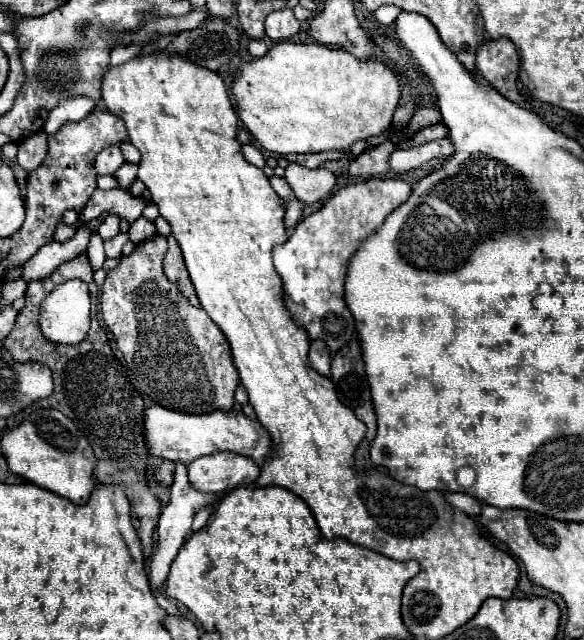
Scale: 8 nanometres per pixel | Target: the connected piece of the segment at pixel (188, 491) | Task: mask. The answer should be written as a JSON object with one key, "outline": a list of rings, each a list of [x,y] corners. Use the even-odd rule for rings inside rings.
{"outline":[[[175,462],[175,480],[173,480],[173,486],[171,486],[171,500],[169,500],[169,504],[167,504],[167,506],[163,508],[163,512],[161,512],[161,518],[159,518],[159,524],[157,524],[159,542],[157,542],[155,552],[153,552],[151,558],[149,558],[149,584],[151,584],[151,592],[153,592],[155,600],[159,602],[159,606],[165,608],[167,614],[171,614],[171,616],[183,618],[179,606],[177,606],[171,598],[167,598],[165,594],[161,594],[161,586],[163,586],[167,574],[169,574],[169,566],[171,566],[173,558],[177,556],[179,548],[183,546],[185,538],[187,538],[189,532],[191,532],[189,528],[191,528],[191,524],[193,524],[195,512],[197,512],[199,508],[203,508],[203,504],[213,504],[213,500],[217,500],[217,498],[219,498],[217,494],[211,494],[211,496],[209,496],[209,494],[197,492],[197,490],[187,482],[187,466]]]}

